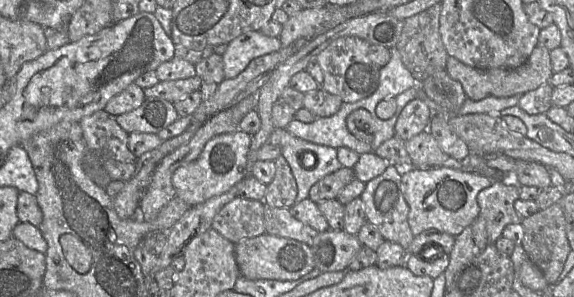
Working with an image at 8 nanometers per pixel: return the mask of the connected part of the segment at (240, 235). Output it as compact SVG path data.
M236 196L218 211L211 227L233 244L262 235L266 232L264 207L261 200Z

